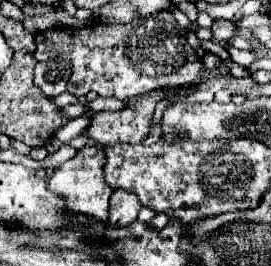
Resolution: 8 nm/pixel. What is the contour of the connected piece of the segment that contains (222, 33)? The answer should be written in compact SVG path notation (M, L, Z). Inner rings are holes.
M215 19L211 25L211 35L215 41L229 41L237 31L235 21L227 21L227 19Z

